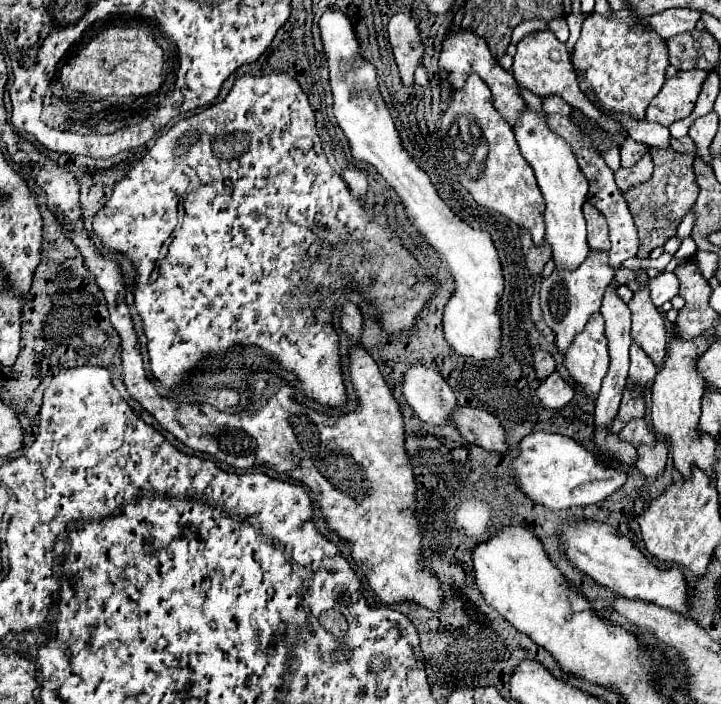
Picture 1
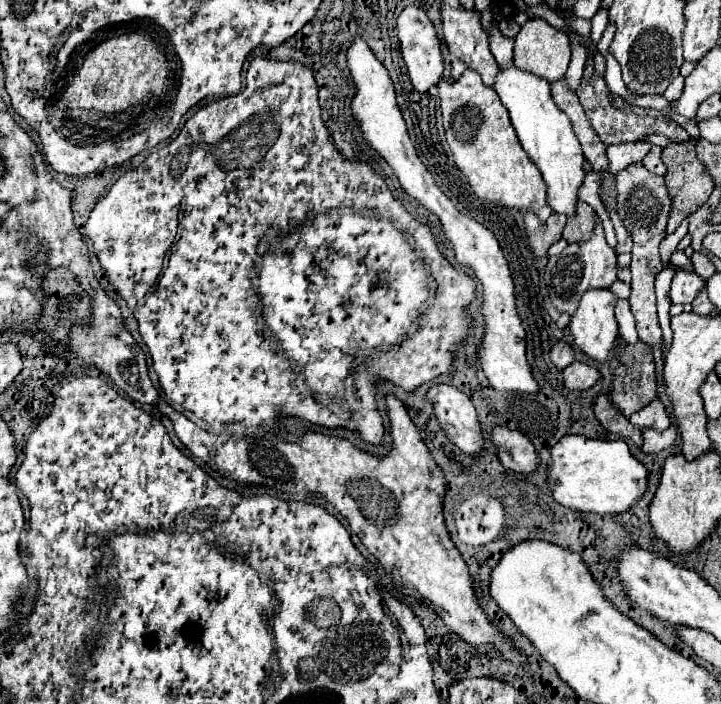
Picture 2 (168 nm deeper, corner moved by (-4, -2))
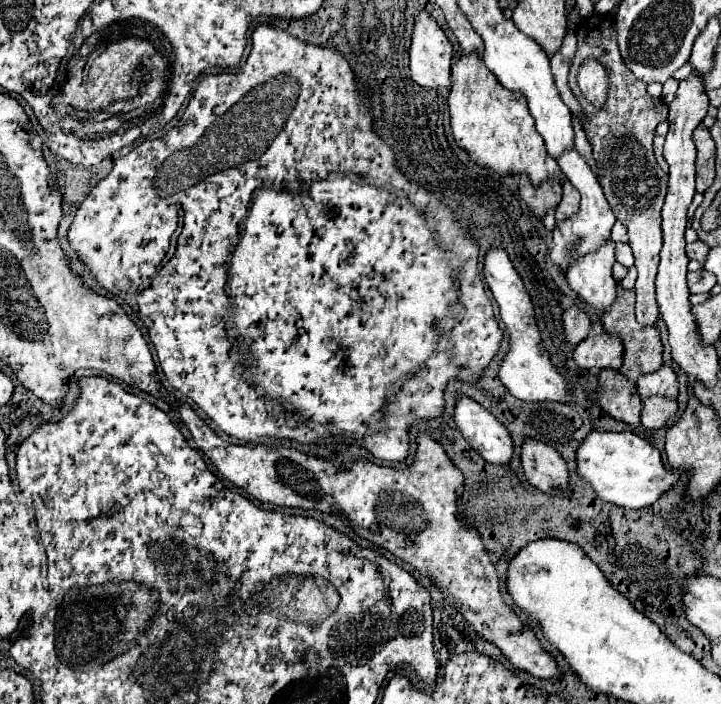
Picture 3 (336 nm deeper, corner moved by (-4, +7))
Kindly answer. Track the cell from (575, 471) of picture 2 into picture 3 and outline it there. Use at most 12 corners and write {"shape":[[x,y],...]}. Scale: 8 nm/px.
{"shape":[[593,431],[577,471],[603,501],[643,509],[687,471],[635,433]]}

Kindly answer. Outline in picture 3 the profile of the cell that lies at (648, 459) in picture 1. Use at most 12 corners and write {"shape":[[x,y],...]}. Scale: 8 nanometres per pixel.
{"shape":[[651,395],[643,401],[641,423],[663,427],[677,413],[677,399]]}

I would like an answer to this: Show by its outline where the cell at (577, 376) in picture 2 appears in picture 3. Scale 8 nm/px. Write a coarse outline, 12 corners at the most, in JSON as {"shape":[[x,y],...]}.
{"shape":[[589,335],[573,359],[585,369],[621,369],[619,335]]}

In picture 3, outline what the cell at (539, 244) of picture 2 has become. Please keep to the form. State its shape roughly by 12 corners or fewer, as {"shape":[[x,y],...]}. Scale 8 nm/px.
{"shape":[[525,173],[519,193],[527,207],[541,219],[561,201],[561,183],[533,185]]}

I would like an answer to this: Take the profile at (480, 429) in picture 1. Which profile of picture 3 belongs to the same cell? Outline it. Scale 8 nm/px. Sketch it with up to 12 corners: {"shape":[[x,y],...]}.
{"shape":[[525,439],[521,465],[527,481],[547,495],[569,487],[561,455]]}

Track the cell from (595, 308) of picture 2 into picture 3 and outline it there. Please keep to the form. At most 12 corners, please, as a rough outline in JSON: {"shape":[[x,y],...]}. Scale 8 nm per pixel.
{"shape":[[615,241],[573,259],[571,289],[597,311],[617,295]]}

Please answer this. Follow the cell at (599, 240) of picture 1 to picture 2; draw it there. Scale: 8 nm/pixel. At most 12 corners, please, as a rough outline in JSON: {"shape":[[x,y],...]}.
{"shape":[[577,202],[577,216],[567,222],[567,242],[591,240],[595,210]]}

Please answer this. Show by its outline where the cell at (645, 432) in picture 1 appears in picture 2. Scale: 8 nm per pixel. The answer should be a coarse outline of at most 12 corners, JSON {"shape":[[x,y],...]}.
{"shape":[[659,398],[629,418],[641,430],[665,432],[671,424]]}

